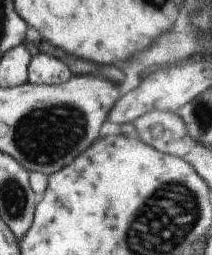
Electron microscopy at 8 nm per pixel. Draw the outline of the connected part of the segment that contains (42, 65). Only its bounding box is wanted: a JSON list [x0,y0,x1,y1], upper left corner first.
[27,52,70,85]

